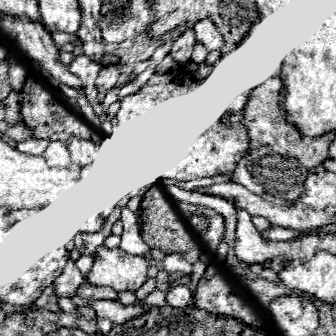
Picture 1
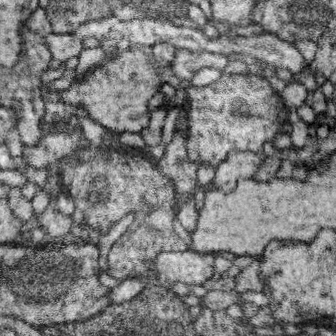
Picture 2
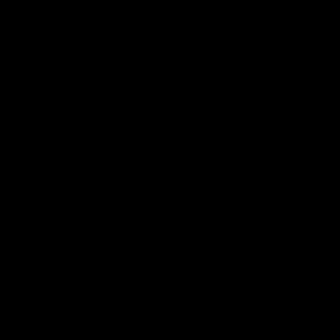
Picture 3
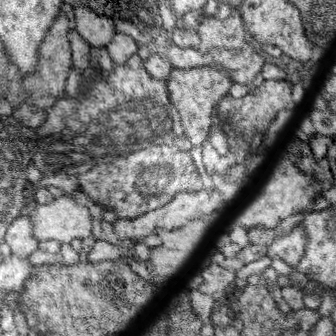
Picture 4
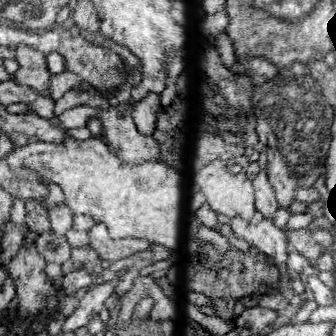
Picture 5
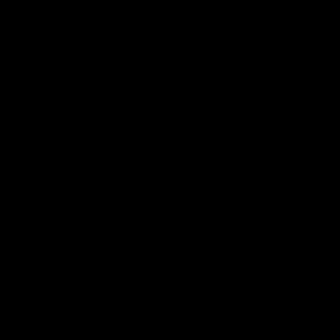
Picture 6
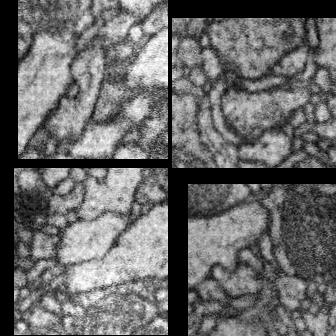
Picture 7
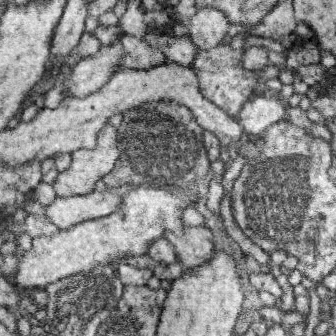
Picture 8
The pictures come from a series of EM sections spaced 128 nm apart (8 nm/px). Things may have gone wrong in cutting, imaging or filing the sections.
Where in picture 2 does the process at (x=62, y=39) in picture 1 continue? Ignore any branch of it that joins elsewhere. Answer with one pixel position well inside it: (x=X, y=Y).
(x=194, y=12)

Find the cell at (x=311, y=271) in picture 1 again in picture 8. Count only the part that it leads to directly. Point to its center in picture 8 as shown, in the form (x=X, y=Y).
(x=88, y=167)

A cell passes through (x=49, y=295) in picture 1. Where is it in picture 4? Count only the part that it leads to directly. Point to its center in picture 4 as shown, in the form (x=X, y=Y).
(x=293, y=296)

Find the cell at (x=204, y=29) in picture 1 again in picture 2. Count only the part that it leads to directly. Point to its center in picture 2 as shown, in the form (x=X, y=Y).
(x=63, y=46)

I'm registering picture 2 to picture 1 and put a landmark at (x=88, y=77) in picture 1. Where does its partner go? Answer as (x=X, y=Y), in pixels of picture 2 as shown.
(x=190, y=69)

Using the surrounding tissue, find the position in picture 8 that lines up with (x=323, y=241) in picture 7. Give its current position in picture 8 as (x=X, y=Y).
(x=284, y=210)

